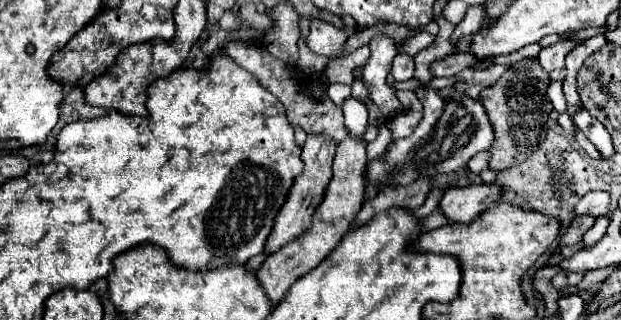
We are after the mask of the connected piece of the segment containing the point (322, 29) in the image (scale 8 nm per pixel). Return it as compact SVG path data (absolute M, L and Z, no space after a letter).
M312 19L312 29L306 39L306 45L316 55L324 55L328 59L338 59L344 55L346 39L348 39L346 31L334 27L332 23Z

